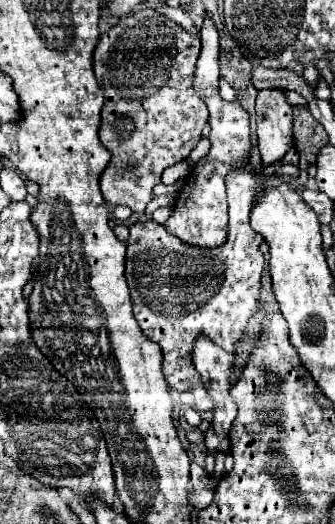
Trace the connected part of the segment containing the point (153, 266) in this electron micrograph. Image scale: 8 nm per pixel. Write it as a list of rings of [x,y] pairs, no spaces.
[[[250,149],[250,161],[244,169],[232,171],[226,177],[226,189],[228,189],[228,207],[232,215],[232,229],[230,239],[226,245],[218,249],[202,249],[186,245],[184,241],[178,241],[172,237],[164,225],[158,225],[154,221],[134,223],[130,227],[130,239],[126,243],[126,279],[134,303],[134,317],[140,325],[140,329],[156,341],[164,351],[164,373],[166,381],[176,391],[192,391],[196,395],[196,409],[198,411],[214,411],[216,403],[208,399],[208,391],[204,389],[204,383],[192,363],[192,347],[198,337],[208,337],[212,343],[220,345],[224,351],[236,351],[238,341],[244,337],[244,331],[248,327],[248,321],[260,311],[260,273],[264,267],[264,255],[260,253],[260,243],[264,237],[256,233],[250,227],[250,209],[252,201],[258,193],[258,187],[262,187],[264,177],[258,175],[260,171],[260,155],[258,149]]]

